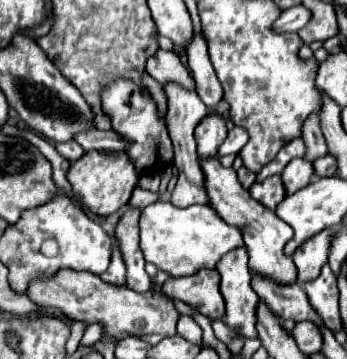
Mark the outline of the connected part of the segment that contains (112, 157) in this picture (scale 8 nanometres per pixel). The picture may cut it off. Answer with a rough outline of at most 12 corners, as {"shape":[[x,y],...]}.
{"shape":[[85,152],[67,172],[95,216],[119,212],[139,174],[125,152]]}

